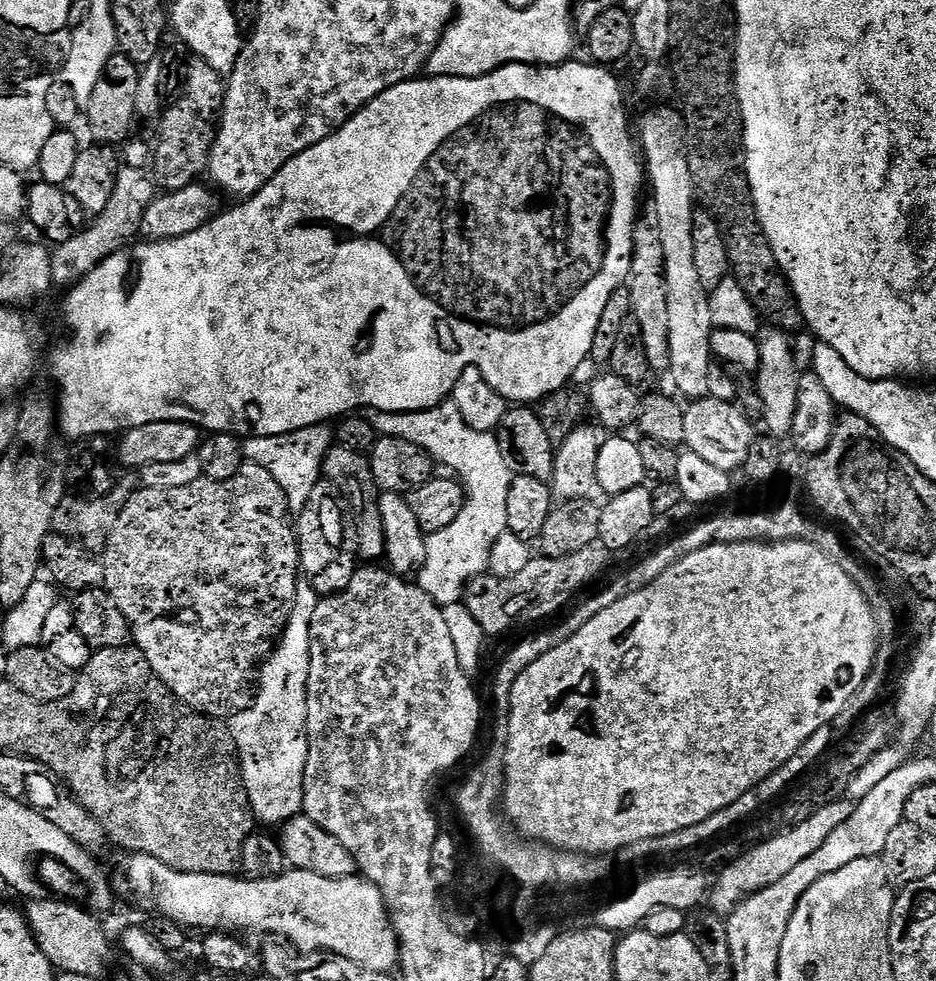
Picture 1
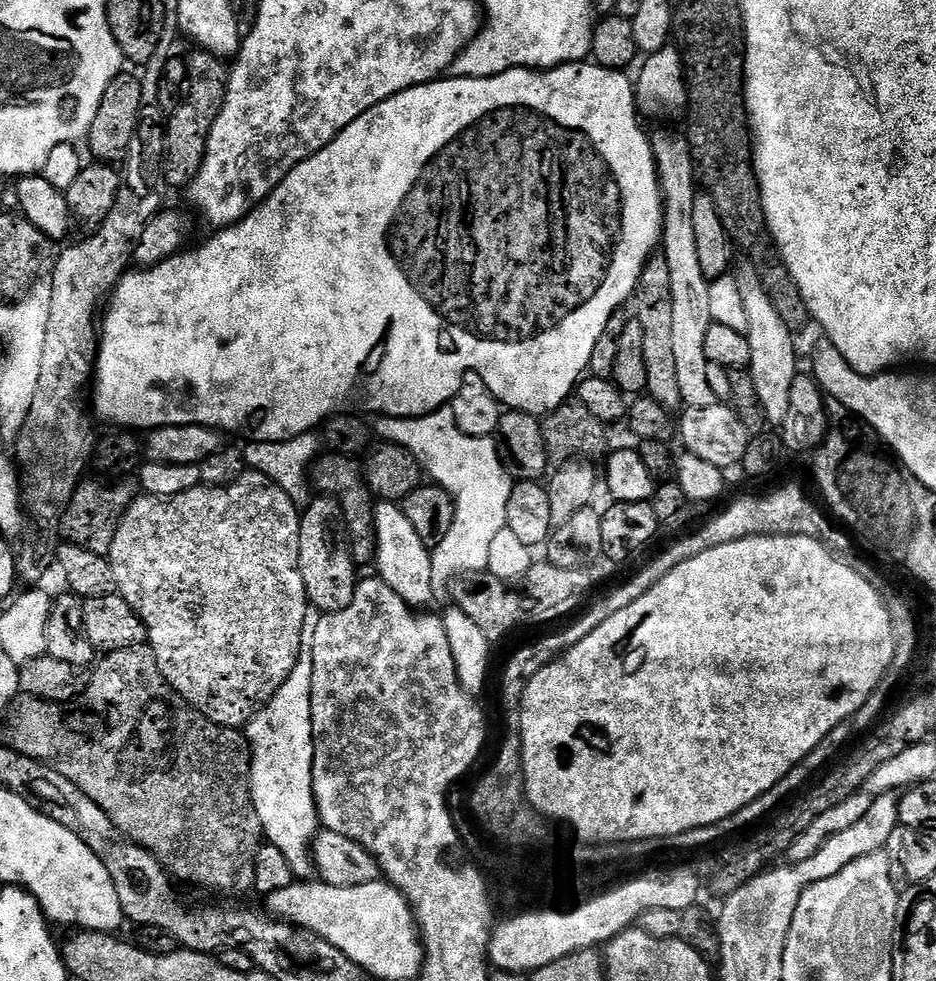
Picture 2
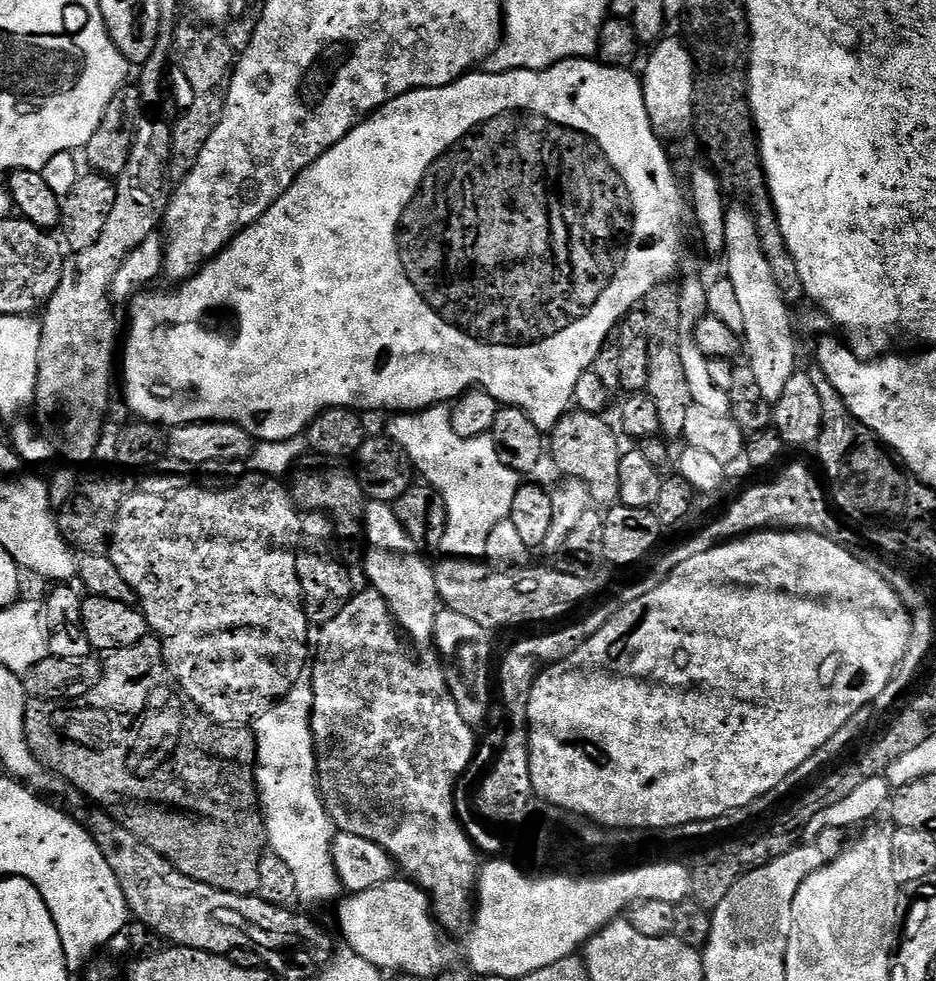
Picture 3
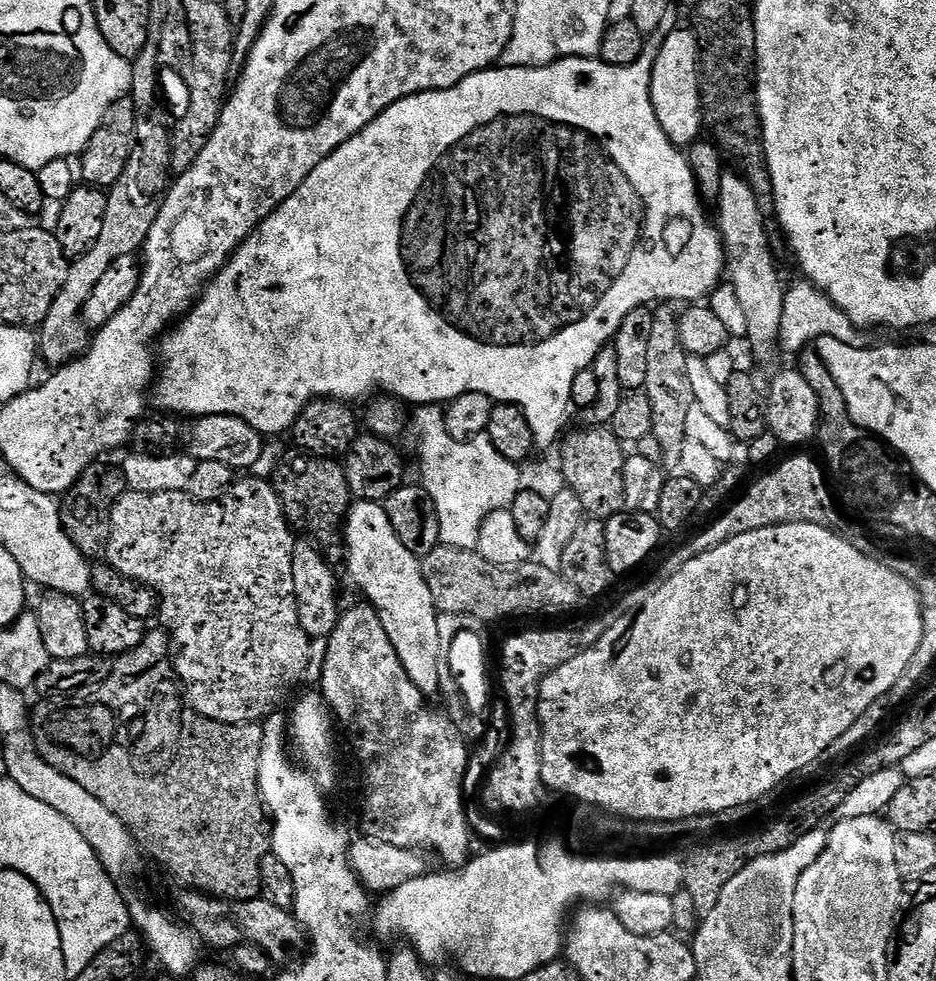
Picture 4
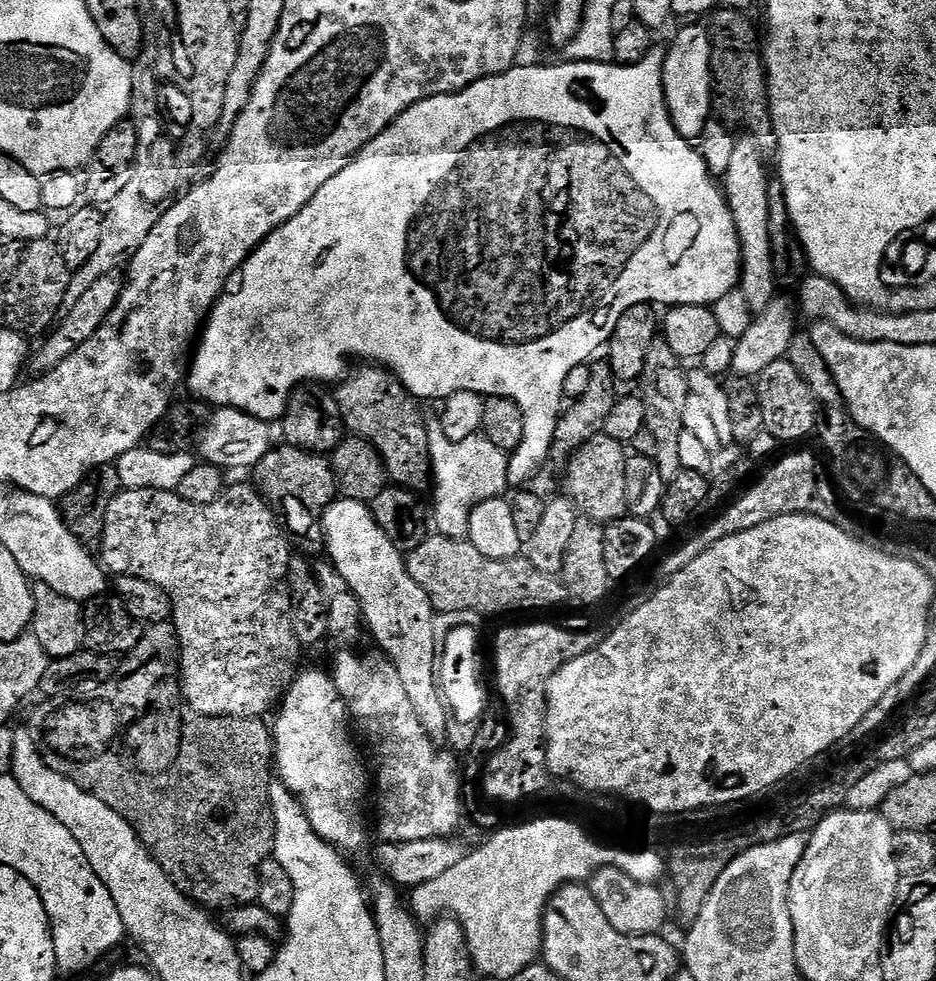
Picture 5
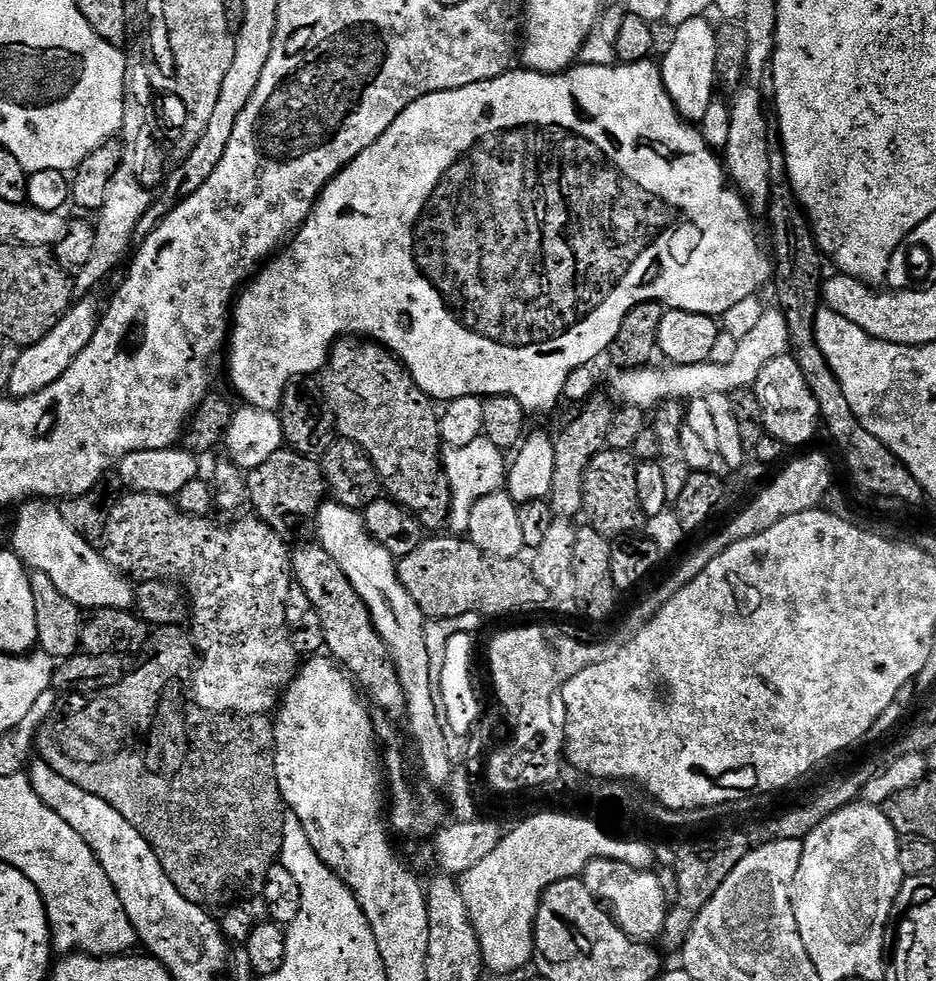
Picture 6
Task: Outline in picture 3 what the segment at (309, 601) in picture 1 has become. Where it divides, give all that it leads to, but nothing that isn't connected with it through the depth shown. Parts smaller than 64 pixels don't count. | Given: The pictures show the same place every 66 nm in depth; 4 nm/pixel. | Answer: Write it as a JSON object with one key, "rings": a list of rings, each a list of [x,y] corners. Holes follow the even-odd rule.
{"rings":[[[302,678],[284,699],[254,721],[258,765],[256,791],[260,793],[260,807],[271,851],[276,852],[286,866],[290,866],[297,897],[308,904],[324,904],[327,900],[335,901],[341,895],[342,885],[336,863],[332,861],[334,825],[324,809],[316,774],[316,744],[312,740],[313,706],[311,679]]]}

